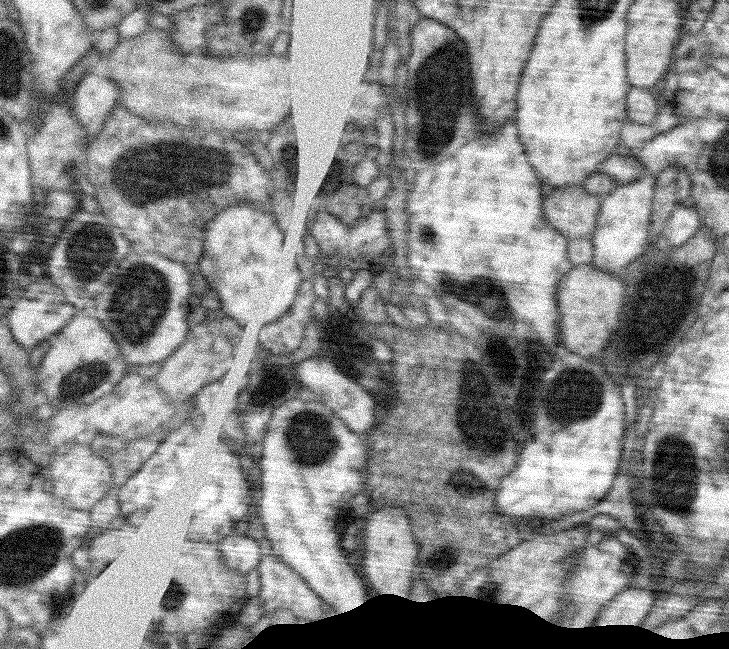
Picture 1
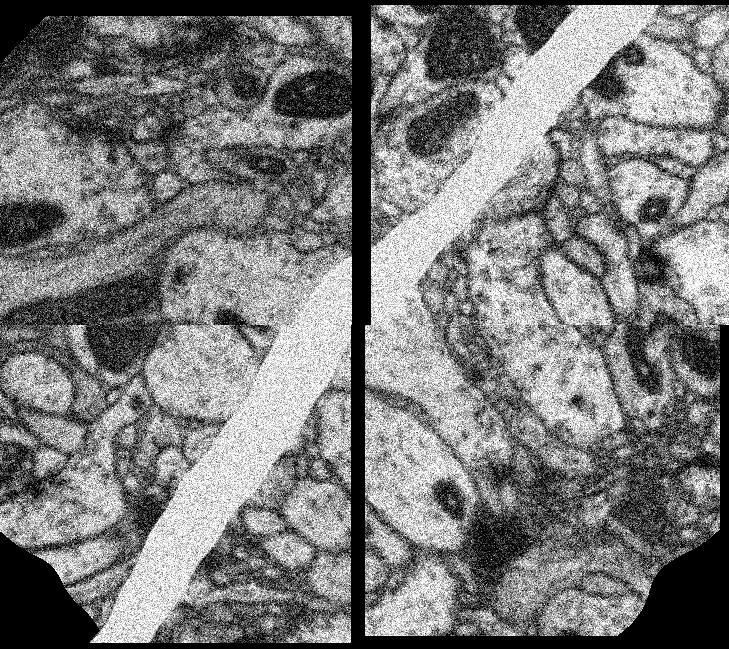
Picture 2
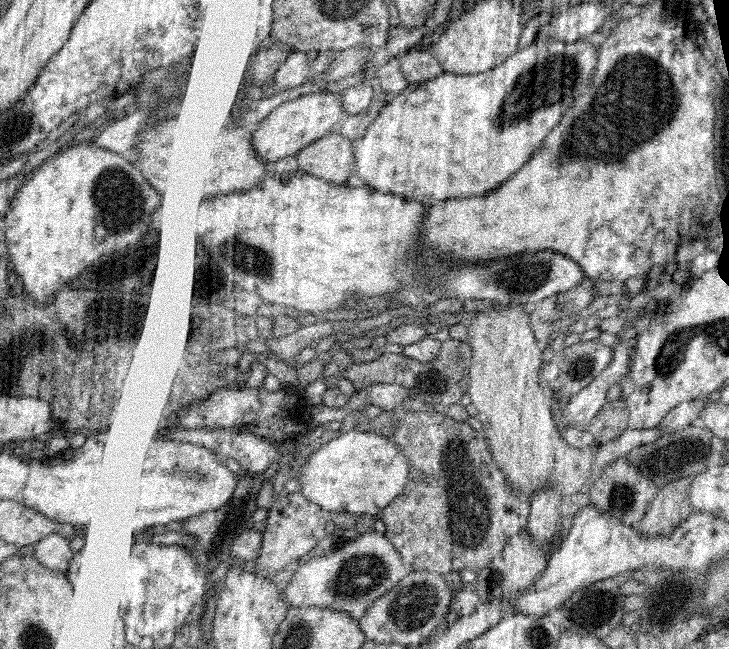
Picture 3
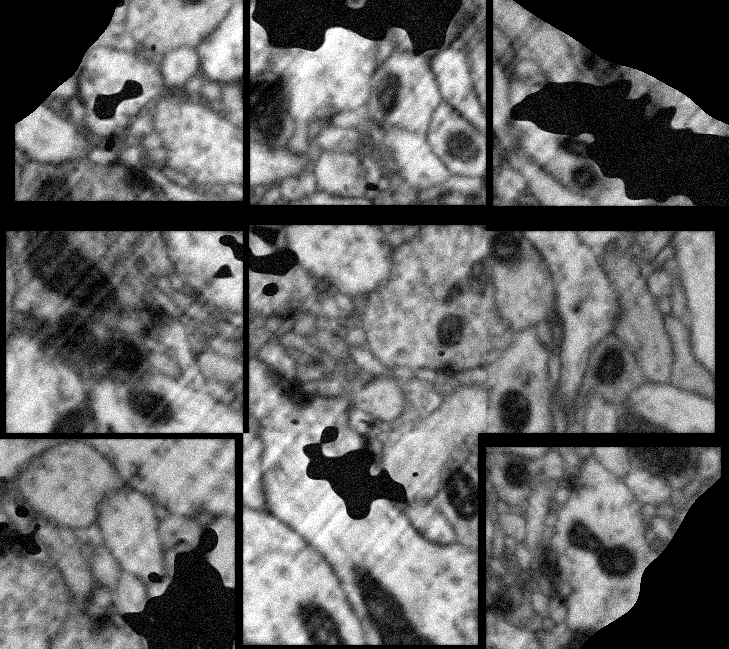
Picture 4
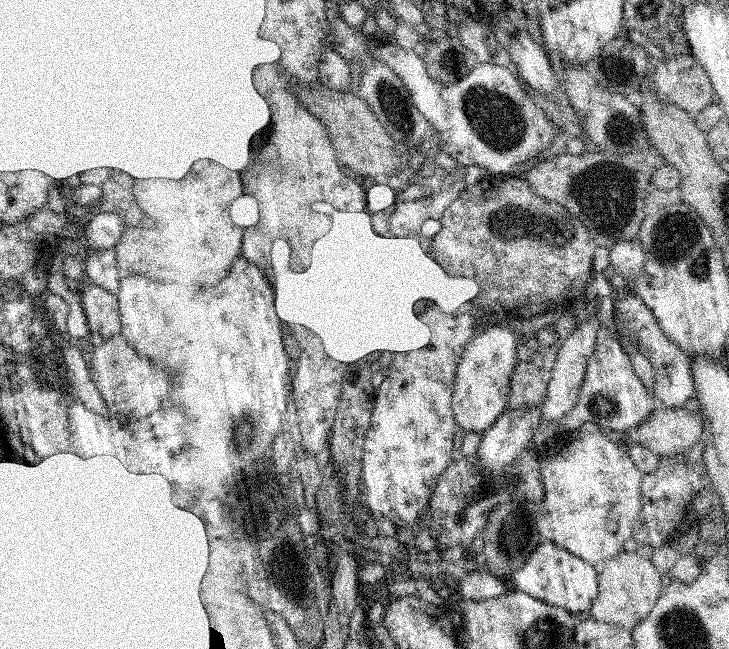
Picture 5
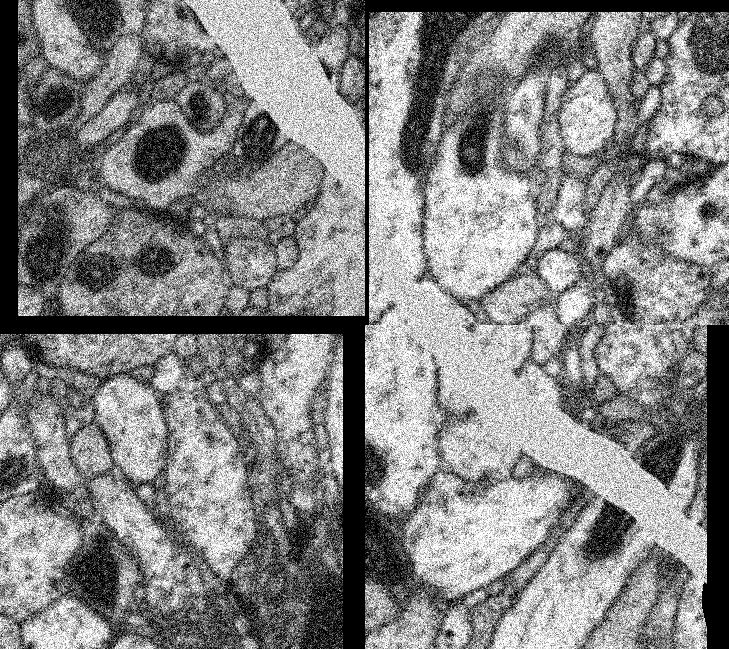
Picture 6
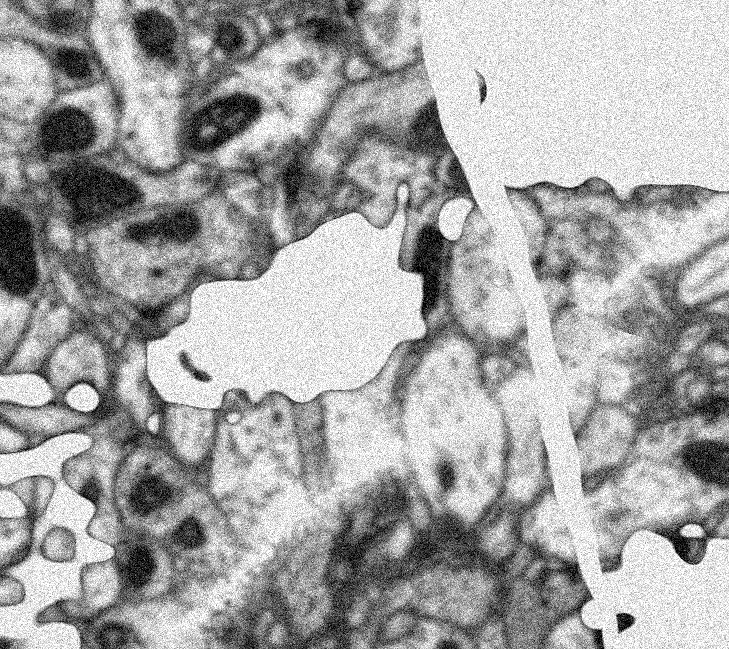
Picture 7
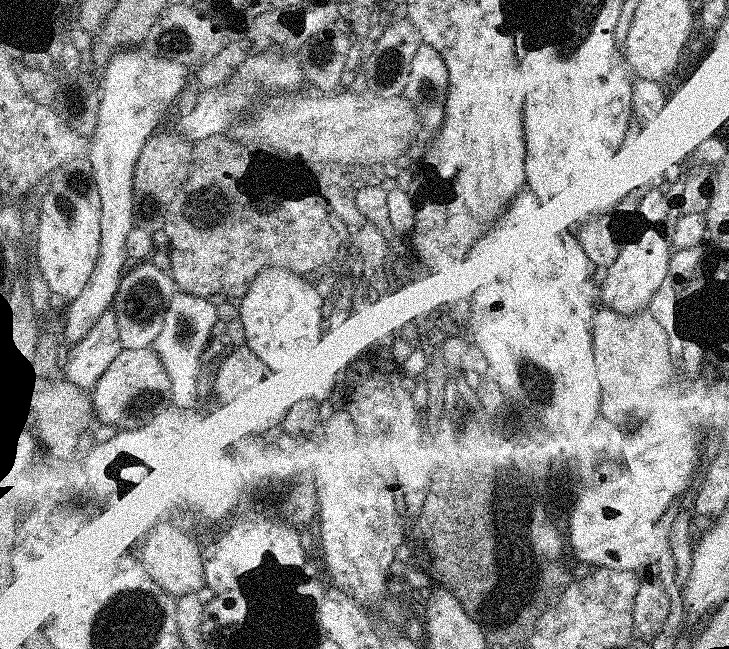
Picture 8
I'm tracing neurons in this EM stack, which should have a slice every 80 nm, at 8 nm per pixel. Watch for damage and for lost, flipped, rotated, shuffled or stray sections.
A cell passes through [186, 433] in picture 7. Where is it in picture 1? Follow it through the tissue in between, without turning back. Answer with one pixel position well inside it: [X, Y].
[250, 269]

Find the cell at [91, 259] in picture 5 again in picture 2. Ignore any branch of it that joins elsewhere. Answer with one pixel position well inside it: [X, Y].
[258, 523]

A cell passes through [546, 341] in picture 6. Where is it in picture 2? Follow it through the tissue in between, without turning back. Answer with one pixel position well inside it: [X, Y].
[290, 555]

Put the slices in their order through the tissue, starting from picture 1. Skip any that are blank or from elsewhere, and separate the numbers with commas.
1, 3, 8, 4, 6, 5, 2, 7

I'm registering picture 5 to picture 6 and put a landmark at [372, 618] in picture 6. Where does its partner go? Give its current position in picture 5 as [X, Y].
[244, 572]

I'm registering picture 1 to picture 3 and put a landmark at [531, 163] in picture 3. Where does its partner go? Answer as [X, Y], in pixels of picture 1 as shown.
[540, 34]

